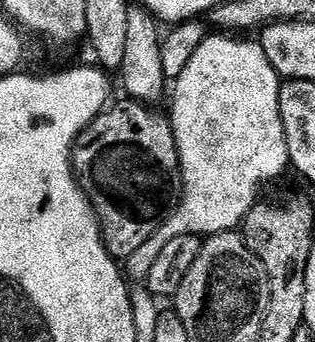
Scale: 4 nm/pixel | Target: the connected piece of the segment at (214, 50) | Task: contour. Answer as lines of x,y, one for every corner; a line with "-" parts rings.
220,33
209,34
207,39
202,41
202,45
198,45
198,49
194,49
194,57
190,57
190,61
186,61
186,69
182,69
182,73
174,80
173,89
170,91
170,99
172,95
172,111
170,110
170,118
172,128
174,129
174,137
178,145
178,153
180,154
180,172
184,178
184,191
180,194
180,203
176,206
175,211
169,219
161,225
154,233
154,237
150,237
150,241
146,241
146,245
141,245
137,251
130,253
130,257
123,260
122,267
126,272
127,278
132,281
147,280
150,268
154,266
154,260
158,258
158,253
162,253
162,249
166,246
166,241
174,241
174,237
182,237
183,235
199,235
207,237
209,235
217,235
223,231
235,231
244,222
244,218
250,213
250,209
258,202
256,195
260,191
263,183
268,183
271,179
276,179
285,170
289,170
288,146
286,145
286,137
282,129
282,117
280,116
280,85
281,78
270,65
270,61
266,61
266,53
262,49
262,45
258,41
247,43
244,37
225,37

